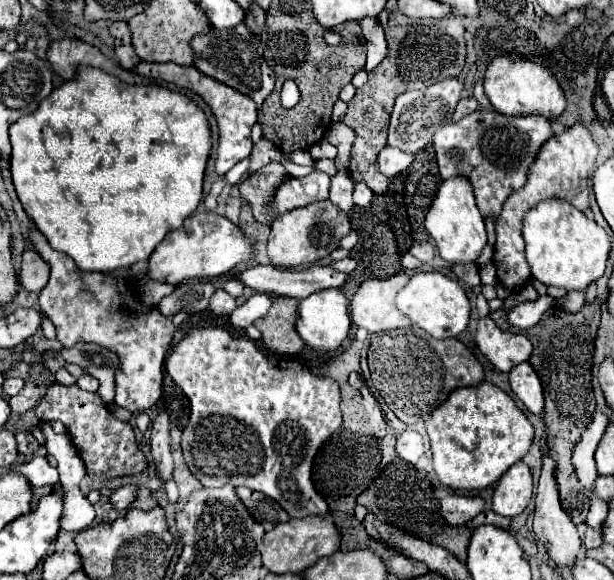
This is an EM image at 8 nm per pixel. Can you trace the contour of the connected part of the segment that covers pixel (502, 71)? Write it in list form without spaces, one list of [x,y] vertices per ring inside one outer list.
[[[503,55],[495,57],[485,73],[485,95],[489,97],[491,107],[503,115],[543,113],[549,119],[555,119],[565,111],[565,95],[557,79],[545,67],[529,59],[513,61]]]

